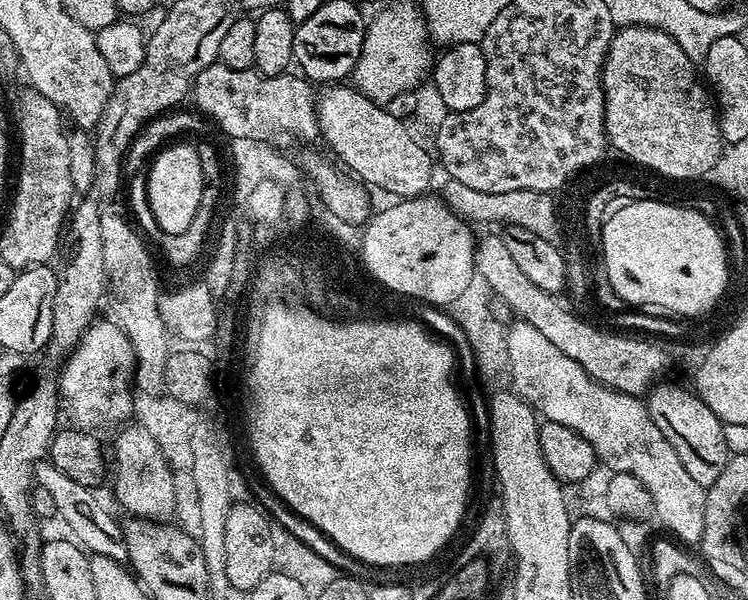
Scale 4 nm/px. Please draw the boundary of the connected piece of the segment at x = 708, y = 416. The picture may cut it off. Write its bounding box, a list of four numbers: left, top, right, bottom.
[646,383,730,490]

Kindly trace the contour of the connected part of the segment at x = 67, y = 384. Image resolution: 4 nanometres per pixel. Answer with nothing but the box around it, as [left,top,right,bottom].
[58,318,134,425]

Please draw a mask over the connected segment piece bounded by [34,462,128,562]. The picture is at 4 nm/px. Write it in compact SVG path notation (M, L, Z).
M44 462L36 469L34 477L37 485L43 486L54 494L56 503L56 516L64 519L64 524L69 528L71 535L81 548L87 550L92 556L105 556L121 562L127 561L126 542L121 521L115 520L106 509L100 505L100 500L95 496L95 491L86 486L78 486L74 478L66 478L52 463Z

